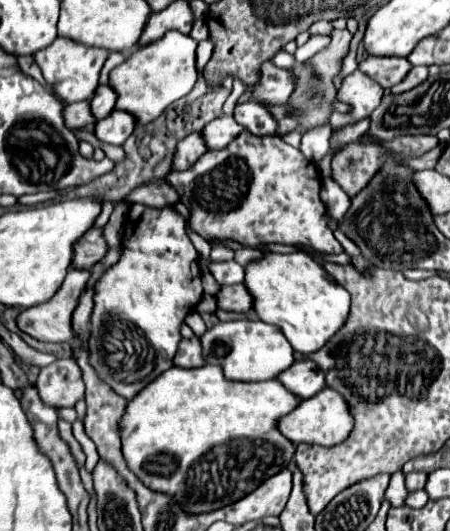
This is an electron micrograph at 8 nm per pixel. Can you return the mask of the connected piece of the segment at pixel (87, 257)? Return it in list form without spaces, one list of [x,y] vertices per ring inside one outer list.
[[[90,229],[86,233],[86,237],[82,237],[82,241],[78,241],[78,245],[74,245],[72,267],[90,269],[96,261],[100,261],[104,257],[106,251],[108,251],[108,245],[102,237],[102,229]]]

